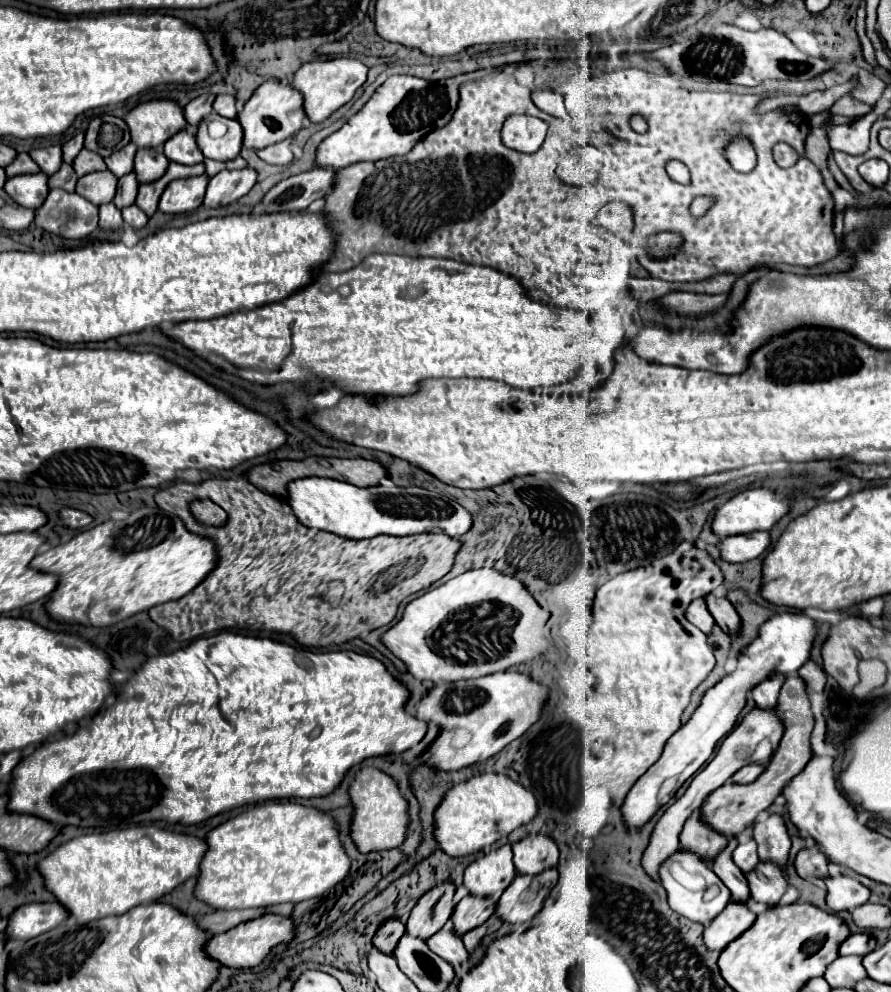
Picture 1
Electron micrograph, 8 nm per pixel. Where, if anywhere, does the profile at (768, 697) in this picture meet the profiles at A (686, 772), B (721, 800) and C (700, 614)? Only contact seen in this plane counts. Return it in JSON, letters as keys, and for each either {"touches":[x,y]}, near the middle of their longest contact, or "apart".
{"A":{"touches":[766,679]},"B":{"touches":[779,691]},"C":"apart"}

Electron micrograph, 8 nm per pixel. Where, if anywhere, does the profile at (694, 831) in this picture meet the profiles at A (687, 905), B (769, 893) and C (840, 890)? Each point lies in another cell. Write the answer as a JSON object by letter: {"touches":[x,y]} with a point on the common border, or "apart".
{"A":{"touches":[696,851]},"B":"apart","C":"apart"}

